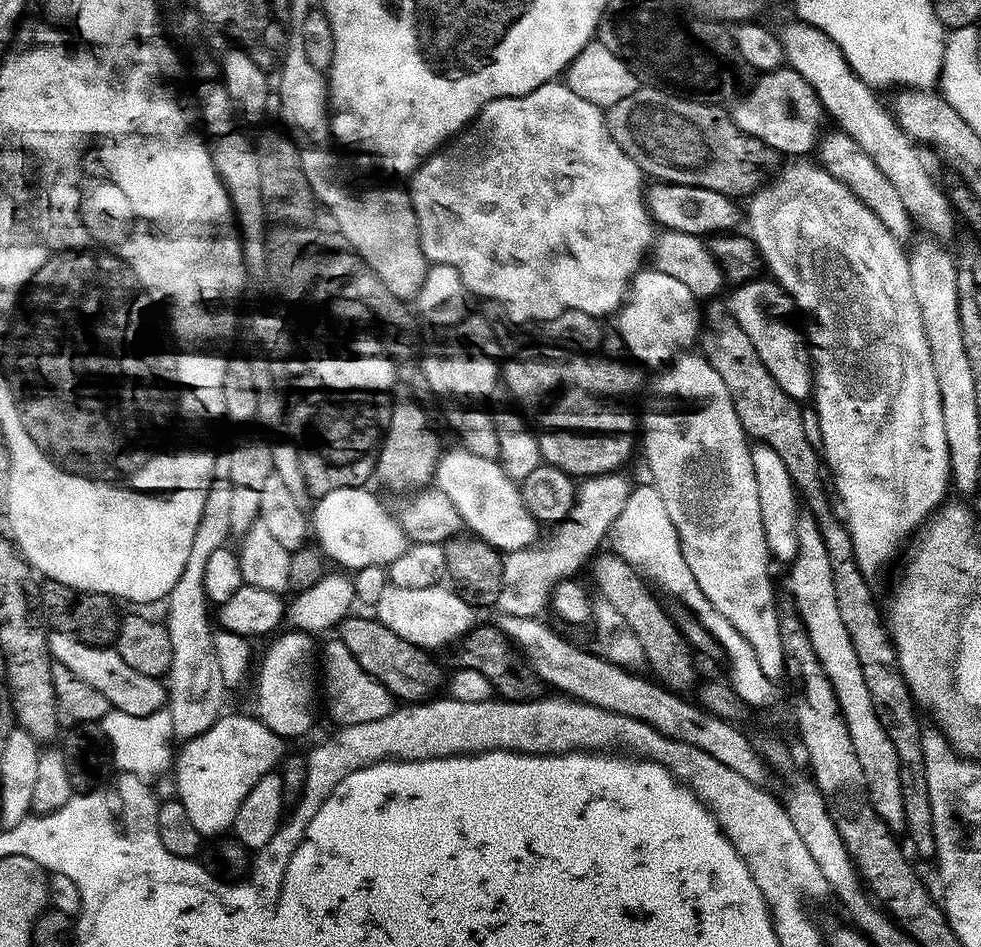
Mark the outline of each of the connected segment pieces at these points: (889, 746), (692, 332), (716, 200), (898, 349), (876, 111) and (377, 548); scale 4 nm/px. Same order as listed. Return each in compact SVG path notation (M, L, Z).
M804 510L796 519L797 554L790 563L788 572L788 588L792 591L792 600L796 603L795 615L800 617L804 632L810 638L810 646L814 646L814 654L838 698L840 713L844 716L844 725L850 730L850 738L854 746L854 754L858 754L858 762L862 765L864 788L868 791L868 800L878 818L887 828L903 829L904 803L902 802L902 774L900 759L886 730L882 730L882 722L874 710L874 702L870 698L870 690L866 690L866 678L862 678L862 666L858 666L858 654L854 654L854 642L850 642L850 634L846 634L846 626L842 622L842 614L838 611L838 598L834 595L834 576L830 570L830 558L826 554L825 543L818 530L818 524L811 512Z
M652 266L637 272L628 285L628 295L614 316L620 340L628 347L633 356L631 359L641 360L636 361L641 365L664 366L681 350L691 349L702 331L702 312L696 305L697 298L677 278L670 278Z
M653 181L645 189L645 204L653 221L663 229L690 233L698 237L712 236L737 229L742 222L742 210L733 197L706 190L705 187Z
M792 158L788 165L769 182L757 187L747 201L746 226L756 249L760 252L763 263L775 280L789 296L795 307L808 315L806 327L806 343L810 349L814 369L814 401L816 400L816 416L814 423L820 427L820 443L822 460L832 471L832 480L836 483L836 492L840 495L840 504L844 507L843 519L850 538L852 549L856 555L856 564L861 572L876 572L896 551L900 543L911 537L945 503L948 488L950 492L950 473L948 471L948 447L946 446L946 426L942 426L942 398L938 394L938 378L934 374L934 364L930 358L930 348L926 342L926 334L922 326L922 318L918 314L918 302L914 302L914 286L910 282L908 269L909 253L900 246L901 241L882 226L878 214L863 204L838 178L834 178L819 163L807 164L807 159Z
M799 18L779 29L780 45L784 47L784 56L787 67L792 68L818 94L820 104L823 105L825 113L836 119L835 127L844 132L870 158L874 158L874 166L890 178L894 190L898 190L898 198L906 206L906 210L920 225L925 226L927 232L933 239L946 242L953 234L957 217L952 211L950 202L945 191L932 180L923 160L920 158L921 149L917 147L911 136L906 135L900 129L900 123L896 121L895 115L887 107L880 105L880 100L875 96L873 85L866 83L858 73L848 65L848 59L842 54L838 45L829 38L822 30L818 30L813 24L805 24Z
M367 487L330 490L315 501L316 509L310 512L310 532L320 543L319 551L329 560L337 560L344 570L365 568L371 564L387 566L402 555L406 537L400 529L397 517L380 505Z

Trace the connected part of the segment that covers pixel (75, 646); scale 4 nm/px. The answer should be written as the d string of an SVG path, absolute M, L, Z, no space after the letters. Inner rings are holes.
M49 631L46 636L49 657L55 663L66 666L70 674L90 682L98 694L106 694L109 705L117 712L131 716L149 716L159 711L166 702L166 688L155 676L140 674L133 667L126 665L112 646L97 646L95 643L79 640L70 634ZM100 647L100 648L95 648Z

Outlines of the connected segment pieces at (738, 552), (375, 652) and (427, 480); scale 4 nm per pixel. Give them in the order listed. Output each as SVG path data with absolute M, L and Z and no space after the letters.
M688 350L677 355L661 371L665 372L656 380L656 396L660 399L660 408L646 413L644 420L642 416L642 428L644 424L644 460L648 463L649 474L652 475L649 476L650 483L658 490L658 494L662 494L662 506L666 506L666 514L670 517L670 522L680 539L682 558L686 558L686 566L690 566L690 574L694 574L694 582L698 582L698 590L702 590L702 594L706 594L712 608L718 610L718 614L722 614L722 618L726 618L726 622L730 622L730 626L734 626L734 630L738 630L738 634L742 634L742 638L748 643L750 650L754 650L754 658L758 662L764 677L770 682L776 682L779 676L781 679L785 675L782 634L780 633L781 613L776 612L776 596L772 593L772 576L768 573L770 553L767 539L764 537L762 516L759 512L758 484L755 482L754 464L751 461L750 440L745 433L742 422L738 422L738 414L734 410L730 390L726 390L726 385L722 383L718 370L714 370L714 366L710 366L710 362L705 360L703 355L696 353L695 356L694 353L695 351Z
M356 615L345 616L338 625L338 638L344 643L346 650L350 650L354 662L358 662L358 666L362 666L362 670L373 676L397 701L428 700L436 692L435 688L442 684L440 668L428 657L431 655L425 649L406 642L406 638L398 638L394 630L390 630L371 615Z
M400 400L392 408L388 420L386 416L386 427L382 432L382 439L379 441L378 449L380 453L374 456L374 472L384 484L389 484L392 488L406 487L411 489L413 486L428 486L433 483L436 475L436 463L442 455L440 440L431 432L432 424L428 421L428 416L412 400Z

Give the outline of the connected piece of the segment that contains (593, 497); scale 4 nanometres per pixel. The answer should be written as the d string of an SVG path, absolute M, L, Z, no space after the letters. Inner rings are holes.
M619 471L607 472L604 476L590 476L579 481L576 489L576 500L572 504L570 518L559 521L548 540L547 548L542 544L522 550L507 552L502 558L501 591L495 603L495 607L501 615L512 617L534 618L551 603L552 588L557 582L565 579L573 579L578 572L597 555L600 542L604 542L608 531L612 529L612 522L618 510L623 506L630 491L630 483Z

